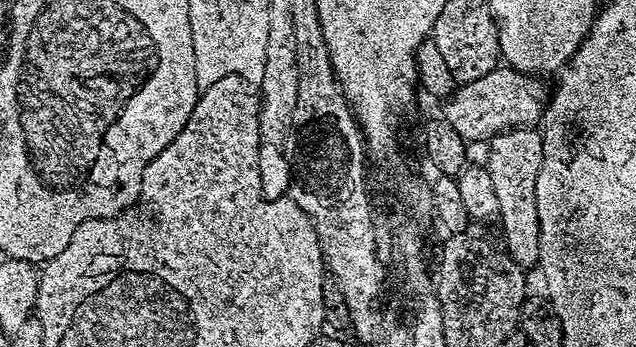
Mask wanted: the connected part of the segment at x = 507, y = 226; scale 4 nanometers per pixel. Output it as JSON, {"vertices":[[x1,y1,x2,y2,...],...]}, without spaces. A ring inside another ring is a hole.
{"vertices":[[535,128,516,129,493,137,488,149,486,168,494,195,498,199,498,226,504,232,504,245,516,265,540,264,540,224,538,223,538,199,536,184,542,167,543,136]]}

